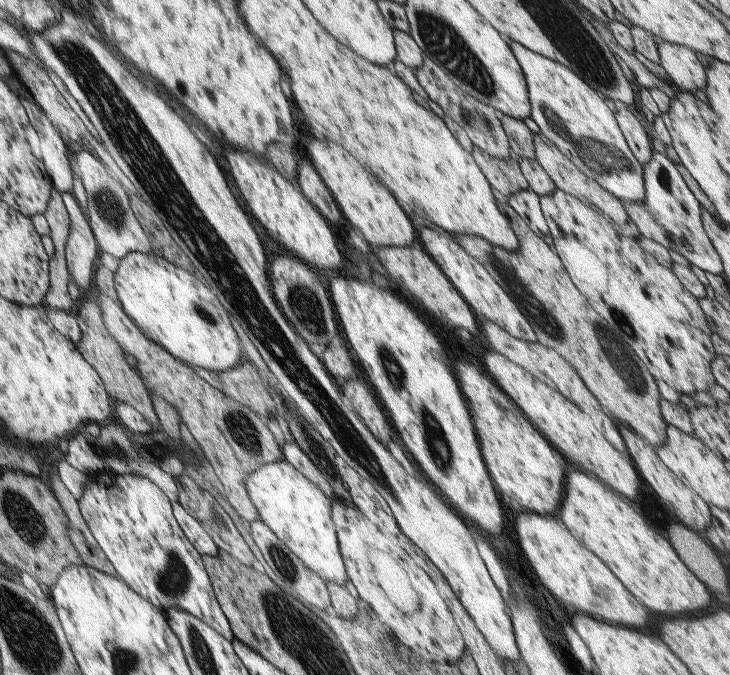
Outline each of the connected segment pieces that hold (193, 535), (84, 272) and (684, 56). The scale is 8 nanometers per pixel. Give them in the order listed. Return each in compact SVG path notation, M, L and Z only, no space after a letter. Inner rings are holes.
M169 502L169 506L171 506L171 514L175 516L179 528L183 530L183 534L187 536L187 540L193 544L193 548L201 556L213 556L213 558L217 558L219 556L219 548L217 548L215 540L201 528L201 524L191 514L187 514L187 510L179 502Z
M69 192L61 194L61 200L65 204L65 210L69 214L69 238L65 244L65 260L71 280L79 288L87 288L91 280L91 266L95 256L99 254L97 240L91 232L89 220L81 206L77 204L75 196Z
M669 42L657 44L659 64L667 72L669 82L679 92L695 92L699 94L707 88L707 74L705 68L699 64L695 52L691 48L683 48Z

